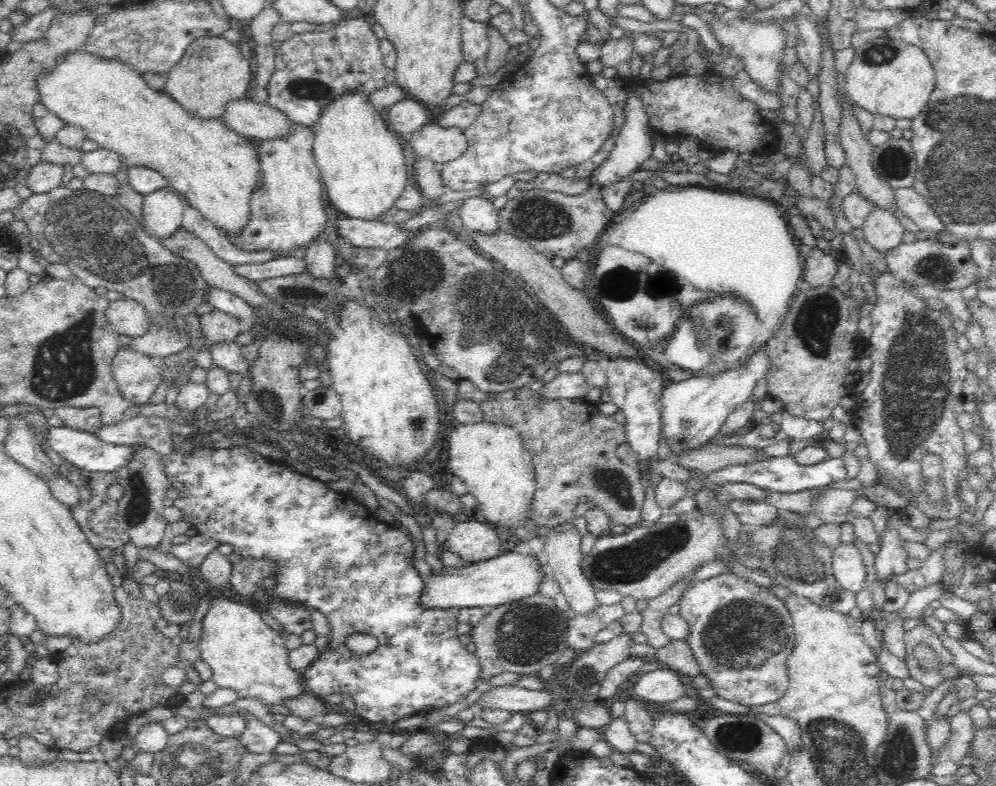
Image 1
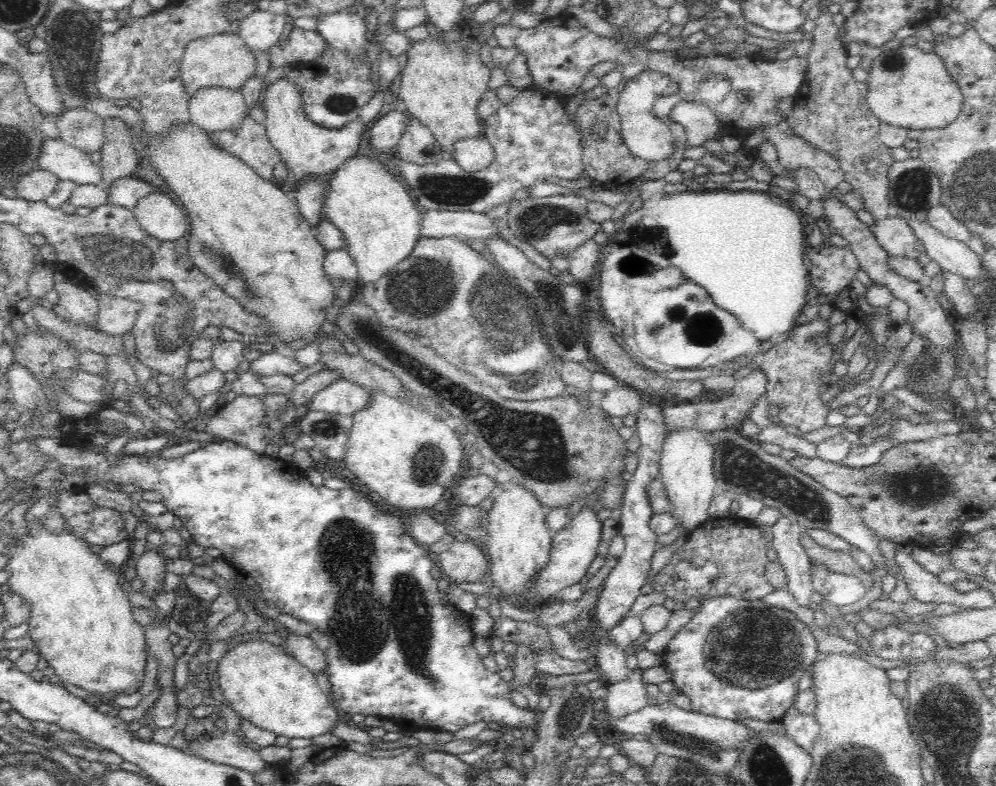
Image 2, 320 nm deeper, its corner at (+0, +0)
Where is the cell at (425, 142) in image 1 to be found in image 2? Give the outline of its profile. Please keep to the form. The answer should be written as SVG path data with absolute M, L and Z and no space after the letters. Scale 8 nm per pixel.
M482 135L464 140L458 139L453 144L453 151L449 155L466 172L474 172L487 167L492 162L493 156L492 146Z

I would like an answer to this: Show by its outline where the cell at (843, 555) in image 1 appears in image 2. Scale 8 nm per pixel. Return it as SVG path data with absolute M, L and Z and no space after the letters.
M828 571L825 581L824 590L828 593L821 595L839 607L860 601L868 590L859 578L850 574Z

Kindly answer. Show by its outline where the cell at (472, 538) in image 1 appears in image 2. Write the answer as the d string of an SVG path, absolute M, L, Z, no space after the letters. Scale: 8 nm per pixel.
M459 537L455 539L454 544L446 552L441 552L436 557L436 562L441 567L443 576L454 585L481 582L486 572L488 572L489 566L486 554L472 540Z

